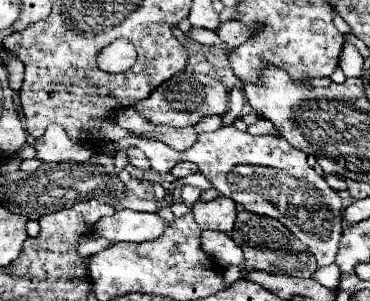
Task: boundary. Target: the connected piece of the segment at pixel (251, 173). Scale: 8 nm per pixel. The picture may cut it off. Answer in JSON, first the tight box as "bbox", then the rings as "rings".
{"bbox":[116,125,343,267],"rings":[[[233,125],[221,127],[215,133],[205,133],[197,139],[193,147],[179,153],[161,141],[124,137],[116,142],[119,149],[136,146],[145,153],[151,168],[167,173],[180,161],[197,163],[199,171],[219,189],[221,195],[243,205],[247,211],[257,215],[267,215],[281,221],[297,239],[301,239],[309,251],[315,255],[317,265],[325,267],[335,261],[337,245],[341,239],[341,219],[343,203],[337,191],[333,191],[327,181],[315,173],[307,163],[307,155],[291,147],[281,137],[253,137],[247,131],[239,131]]]}

